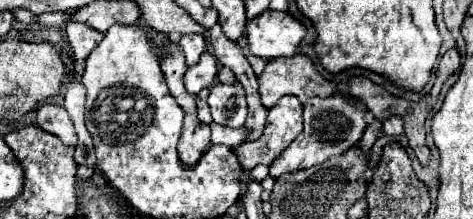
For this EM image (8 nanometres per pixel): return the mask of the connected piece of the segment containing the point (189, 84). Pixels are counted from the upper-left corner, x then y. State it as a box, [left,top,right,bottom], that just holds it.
[184,51,218,93]

